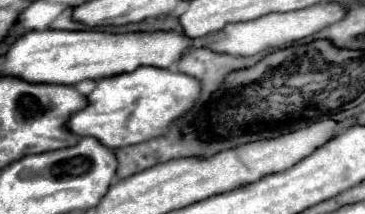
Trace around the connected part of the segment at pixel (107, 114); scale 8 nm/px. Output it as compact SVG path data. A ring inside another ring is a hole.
M140 66L134 72L98 80L96 88L88 94L88 106L70 118L68 128L78 136L98 138L112 150L140 144L164 136L174 120L194 108L200 94L200 82L188 74Z

